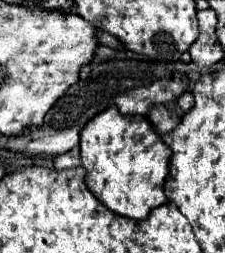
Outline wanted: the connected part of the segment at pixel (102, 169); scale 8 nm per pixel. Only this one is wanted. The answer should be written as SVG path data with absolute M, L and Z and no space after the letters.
M108 107L86 123L80 133L80 157L86 169L86 187L112 211L128 219L146 219L152 209L166 203L164 179L172 151L164 145L152 123L142 115L122 115Z

